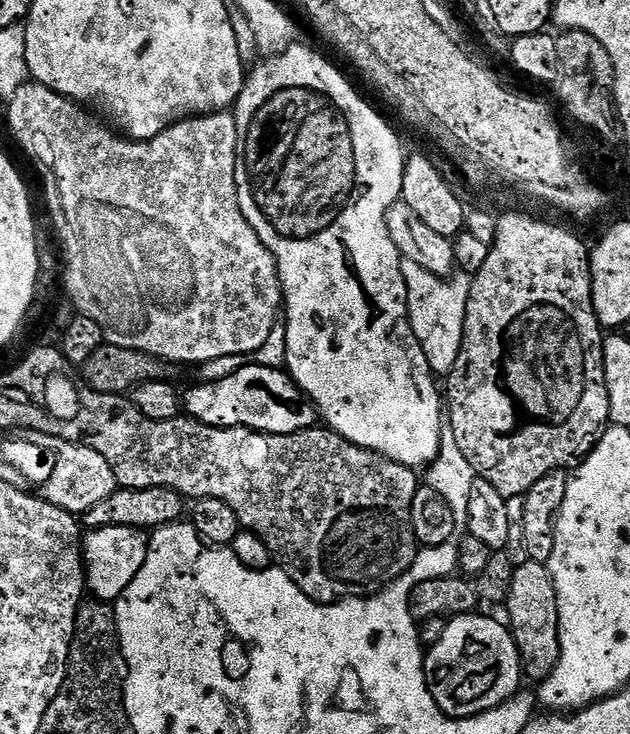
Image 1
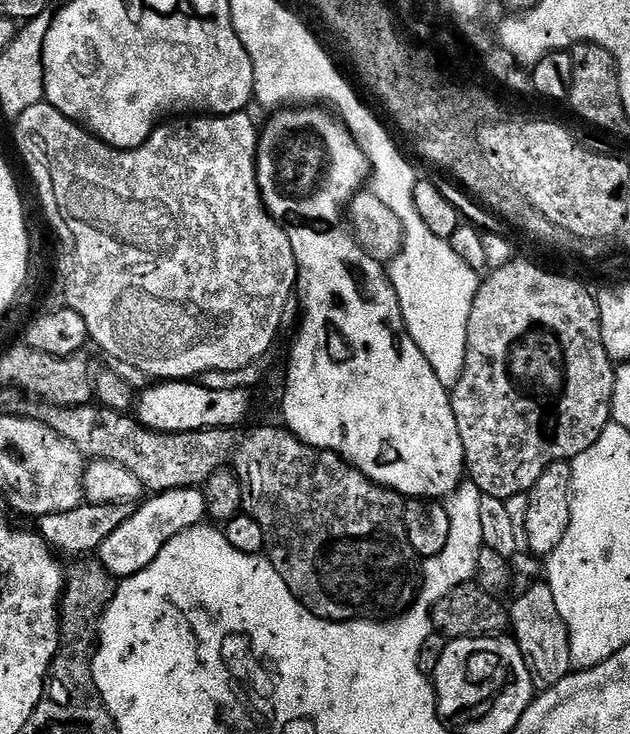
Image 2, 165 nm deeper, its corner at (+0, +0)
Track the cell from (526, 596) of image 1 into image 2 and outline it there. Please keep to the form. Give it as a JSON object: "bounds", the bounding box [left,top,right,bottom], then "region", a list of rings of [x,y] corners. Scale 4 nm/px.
{"bounds":[510,582,573,686],"region":[[[532,582],[525,588],[528,589],[510,604],[510,632],[532,671],[533,681],[540,686],[551,686],[573,671],[568,627],[562,622],[562,614],[558,614],[558,605],[547,582]]]}

